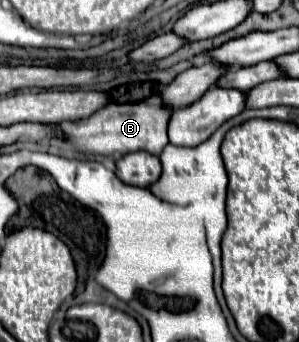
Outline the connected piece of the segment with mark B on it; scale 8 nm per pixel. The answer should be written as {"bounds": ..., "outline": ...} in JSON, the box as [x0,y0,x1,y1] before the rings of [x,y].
{"bounds":[61,96,171,154],"outline":[[[153,96],[149,100],[137,104],[111,104],[93,116],[79,122],[61,122],[63,132],[67,134],[67,142],[81,152],[93,154],[129,154],[137,150],[145,150],[149,154],[161,154],[163,146],[167,146],[167,124],[171,118],[171,110],[161,106],[161,98]]]}

